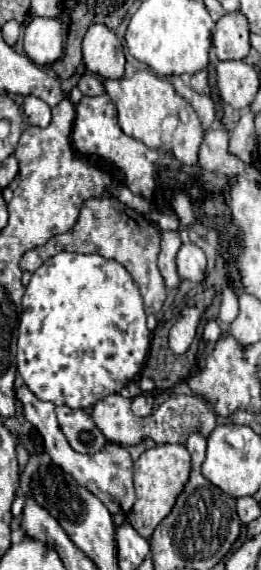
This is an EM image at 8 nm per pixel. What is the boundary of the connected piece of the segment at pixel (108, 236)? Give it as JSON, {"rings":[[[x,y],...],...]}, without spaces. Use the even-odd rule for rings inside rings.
{"rings":[[[95,197],[95,199],[87,199],[87,203],[83,203],[81,213],[77,217],[77,223],[73,229],[69,229],[63,235],[55,235],[51,237],[41,249],[33,249],[27,251],[19,263],[21,271],[37,271],[49,257],[61,253],[61,251],[71,251],[71,253],[97,253],[101,257],[107,259],[115,259],[117,263],[121,263],[129,275],[133,277],[133,281],[137,283],[143,303],[145,303],[145,313],[153,313],[157,315],[163,307],[165,301],[165,285],[163,279],[159,275],[157,269],[157,257],[161,251],[161,229],[151,223],[147,217],[139,215],[137,211],[129,209],[127,205],[123,205],[121,201],[113,199],[113,197]]]}

